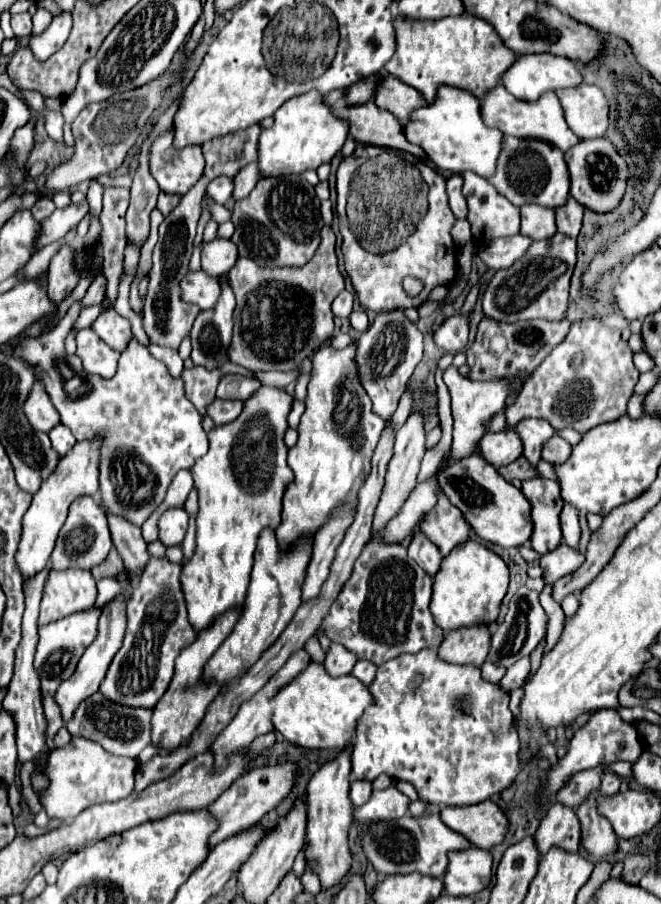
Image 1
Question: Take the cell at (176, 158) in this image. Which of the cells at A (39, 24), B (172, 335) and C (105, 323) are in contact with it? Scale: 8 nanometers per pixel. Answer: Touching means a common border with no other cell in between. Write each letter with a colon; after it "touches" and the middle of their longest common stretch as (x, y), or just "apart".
A: apart
B: touches (191, 187)
C: apart

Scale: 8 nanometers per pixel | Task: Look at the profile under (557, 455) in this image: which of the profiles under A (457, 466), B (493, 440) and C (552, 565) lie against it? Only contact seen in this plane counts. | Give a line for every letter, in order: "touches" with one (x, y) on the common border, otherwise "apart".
A: apart
B: apart
C: apart

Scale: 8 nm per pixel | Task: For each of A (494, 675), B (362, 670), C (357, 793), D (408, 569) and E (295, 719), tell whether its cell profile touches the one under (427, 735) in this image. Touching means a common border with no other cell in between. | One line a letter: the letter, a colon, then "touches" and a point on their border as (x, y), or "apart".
A: touches (485, 679)
B: touches (373, 677)
C: touches (362, 779)
D: touches (407, 653)
E: touches (362, 715)

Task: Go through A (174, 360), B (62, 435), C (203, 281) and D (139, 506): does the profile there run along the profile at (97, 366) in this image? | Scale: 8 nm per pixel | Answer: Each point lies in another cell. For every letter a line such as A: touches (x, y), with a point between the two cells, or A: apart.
A: apart
B: apart
C: apart
D: touches (98, 374)

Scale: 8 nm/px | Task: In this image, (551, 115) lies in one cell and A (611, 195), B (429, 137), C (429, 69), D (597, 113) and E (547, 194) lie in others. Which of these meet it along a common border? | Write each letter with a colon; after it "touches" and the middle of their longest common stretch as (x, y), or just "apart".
A: touches (572, 146)
B: touches (485, 123)
C: touches (489, 90)
D: touches (564, 116)
E: touches (536, 139)

